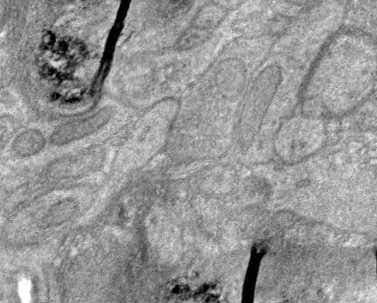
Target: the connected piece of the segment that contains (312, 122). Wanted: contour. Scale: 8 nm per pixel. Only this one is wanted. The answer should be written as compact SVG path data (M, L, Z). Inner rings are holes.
M291 115L286 118L274 137L274 150L277 159L293 164L314 154L326 144L326 123L312 116Z

